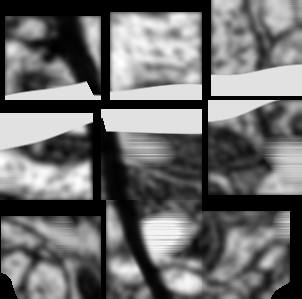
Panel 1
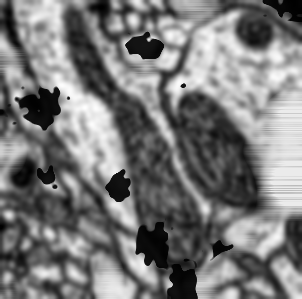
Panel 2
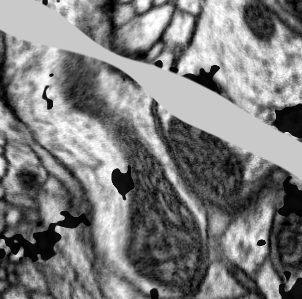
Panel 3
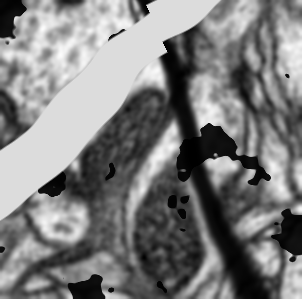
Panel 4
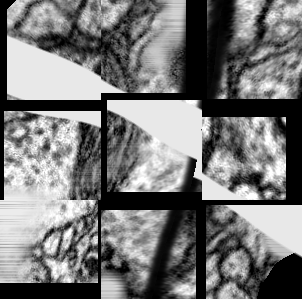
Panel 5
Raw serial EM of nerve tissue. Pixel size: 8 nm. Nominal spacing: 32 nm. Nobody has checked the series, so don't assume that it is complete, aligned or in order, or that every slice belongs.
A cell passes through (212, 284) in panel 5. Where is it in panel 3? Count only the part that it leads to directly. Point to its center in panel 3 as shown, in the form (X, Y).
(24, 179)

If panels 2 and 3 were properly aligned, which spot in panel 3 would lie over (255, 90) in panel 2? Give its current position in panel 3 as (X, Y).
(259, 85)

